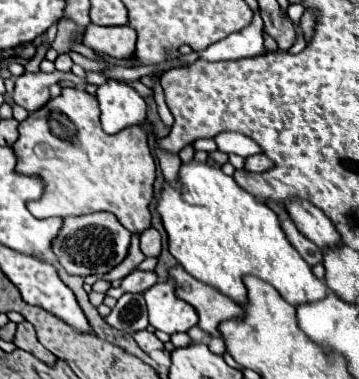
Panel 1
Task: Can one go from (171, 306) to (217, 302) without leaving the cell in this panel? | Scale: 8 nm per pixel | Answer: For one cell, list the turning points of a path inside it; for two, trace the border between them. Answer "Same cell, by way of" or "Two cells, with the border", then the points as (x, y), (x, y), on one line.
Two cells, with the border (168, 280), (171, 280), (172, 284), (174, 285), (175, 295), (195, 308), (195, 311), (198, 313), (199, 316), (198, 325)

